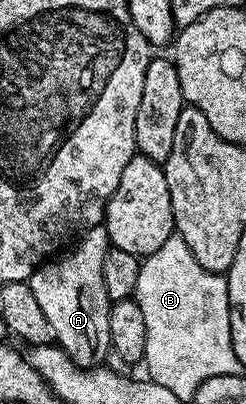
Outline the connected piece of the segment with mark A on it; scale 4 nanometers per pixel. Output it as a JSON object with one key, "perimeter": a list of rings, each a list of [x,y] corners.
{"perimeter":[[[106,224],[93,225],[66,250],[68,253],[64,257],[56,256],[54,259],[44,261],[29,279],[33,295],[41,311],[45,311],[45,319],[51,328],[54,344],[70,357],[74,365],[80,365],[82,369],[102,366],[106,353],[111,349],[109,311],[113,303],[105,291],[105,278],[101,275],[101,263],[105,263],[105,255],[112,248]]]}

